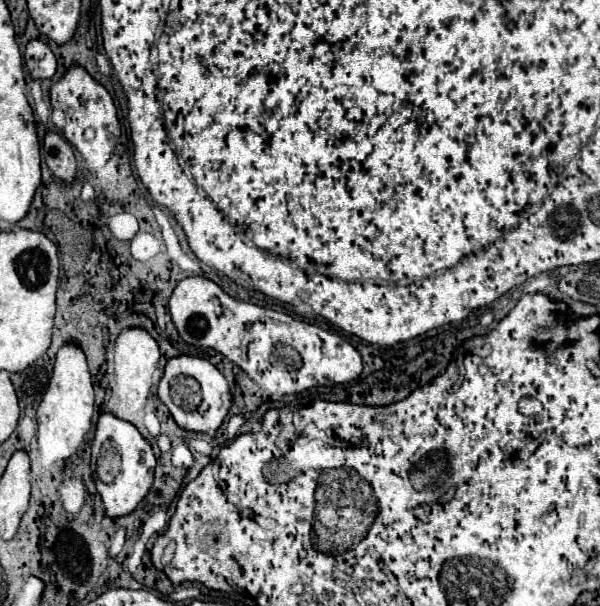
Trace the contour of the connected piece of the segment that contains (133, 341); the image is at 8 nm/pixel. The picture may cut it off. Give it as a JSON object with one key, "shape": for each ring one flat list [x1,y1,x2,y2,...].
{"shape":[[127,328,117,336,117,342,115,342,115,382,117,382,115,398,117,402,131,408,133,412,139,412,143,408,153,384,151,374,159,364,159,356,161,354,159,354,157,342,141,328]]}

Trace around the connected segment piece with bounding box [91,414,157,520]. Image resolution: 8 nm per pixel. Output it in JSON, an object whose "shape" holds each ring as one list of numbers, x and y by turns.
{"shape":[[101,414,99,416,99,422,97,422,97,432,95,432,95,440,93,440,93,462,103,446,103,442,113,442,115,448,119,450,121,454,121,472,119,476,115,478,113,484,105,484,101,480,95,480,97,484,97,492,101,494,101,500,103,500,103,508,105,508,105,518,109,520,117,520,121,516,127,516,131,514,137,504,147,496,151,484,153,484,153,472,155,472,155,456,153,456,153,450,149,446,149,442,139,434,139,430,125,422,125,420,119,420,115,418,113,414]]}

